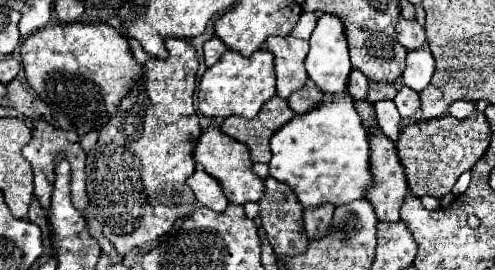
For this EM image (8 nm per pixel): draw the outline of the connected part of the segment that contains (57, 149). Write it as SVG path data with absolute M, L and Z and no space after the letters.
M37 120L35 130L33 130L33 138L31 142L23 148L23 156L31 162L33 166L33 176L35 176L35 196L39 198L45 214L49 212L51 206L51 192L53 192L53 184L55 184L55 166L61 158L65 158L71 164L71 200L73 206L81 210L83 216L87 216L87 206L89 206L89 198L85 194L85 152L79 146L79 138L75 132L65 132L65 130L57 130L53 128L49 122L45 120Z

